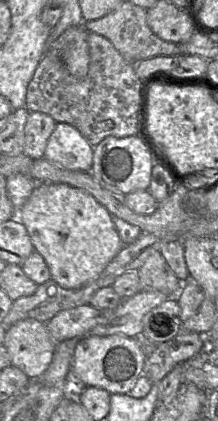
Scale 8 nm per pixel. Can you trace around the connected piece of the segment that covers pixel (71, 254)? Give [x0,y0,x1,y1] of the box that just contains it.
[17,183,125,289]

